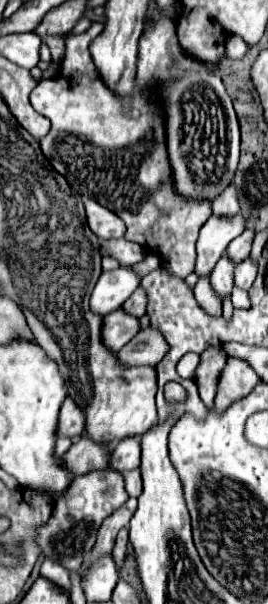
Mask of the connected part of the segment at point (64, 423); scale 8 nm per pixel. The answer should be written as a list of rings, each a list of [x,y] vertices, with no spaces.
[[[66,398],[62,408],[60,408],[60,416],[58,416],[58,436],[76,436],[84,432],[84,416],[82,410],[74,404],[74,400]]]

